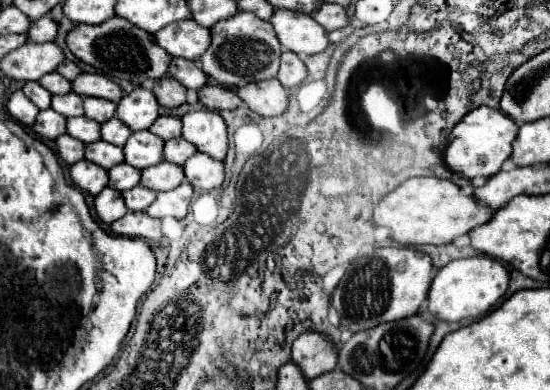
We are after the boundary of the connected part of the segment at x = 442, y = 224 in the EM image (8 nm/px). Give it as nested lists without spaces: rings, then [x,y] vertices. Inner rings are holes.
[[[414,177],[404,181],[376,205],[374,225],[390,227],[392,237],[402,245],[444,245],[470,233],[470,229],[484,225],[492,215],[494,211],[488,205],[474,199],[474,195],[462,195],[460,187],[448,179]]]

